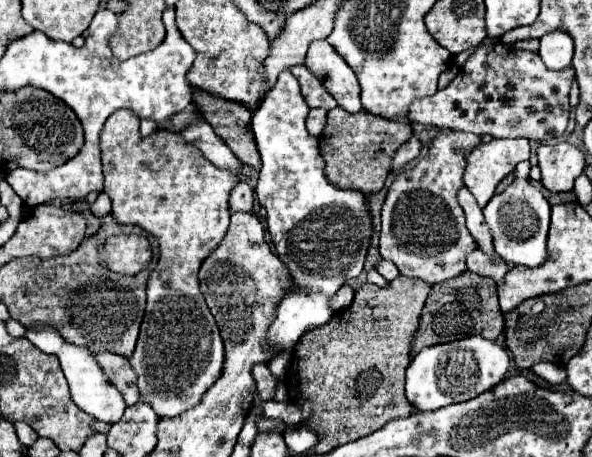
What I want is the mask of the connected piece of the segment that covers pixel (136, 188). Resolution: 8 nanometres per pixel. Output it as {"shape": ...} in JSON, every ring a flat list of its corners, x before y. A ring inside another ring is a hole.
{"shape":[[117,110,113,112,103,130,101,130,101,158,103,158,103,174,105,174,105,194,111,198,113,202,113,212,111,216,119,222,119,224,133,224,133,226,139,226,143,228,147,234,155,236,157,242,159,242,159,260,155,264,155,268,151,270,149,274,149,280,147,280,147,308,145,308,145,316,143,316,143,324,141,324,141,332,139,332,139,340,137,340,137,346,135,346,135,352,133,356,129,358,131,364,135,366,137,370,137,376,139,376,139,390,141,390,141,400,147,402,155,414,159,418,163,416,177,416,193,406,197,406,201,402,201,398,205,396,205,392,219,380,221,372,223,372,223,362,225,362,225,348,223,348,223,340,221,340,221,334,219,334,219,328,203,300,203,294,199,290,199,280,197,280,197,272,199,272,199,266,201,262,205,260,205,256,209,256,217,244,223,240,227,228,229,228,229,194,233,190,233,186,239,182,239,176,241,172,237,170,223,170,223,168,217,168,213,166,193,144,185,142,179,134,175,132,169,132,169,130,155,130,151,136,147,138,139,138,139,118,131,112,131,110]]}

